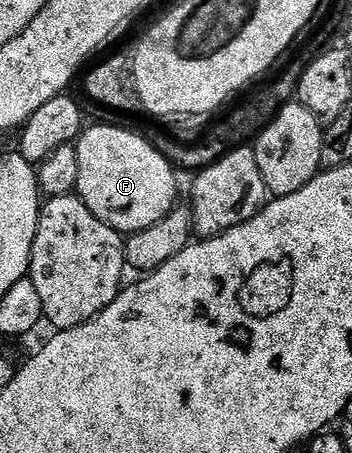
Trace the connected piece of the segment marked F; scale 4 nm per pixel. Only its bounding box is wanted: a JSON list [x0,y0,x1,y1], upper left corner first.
[76,126,179,236]

